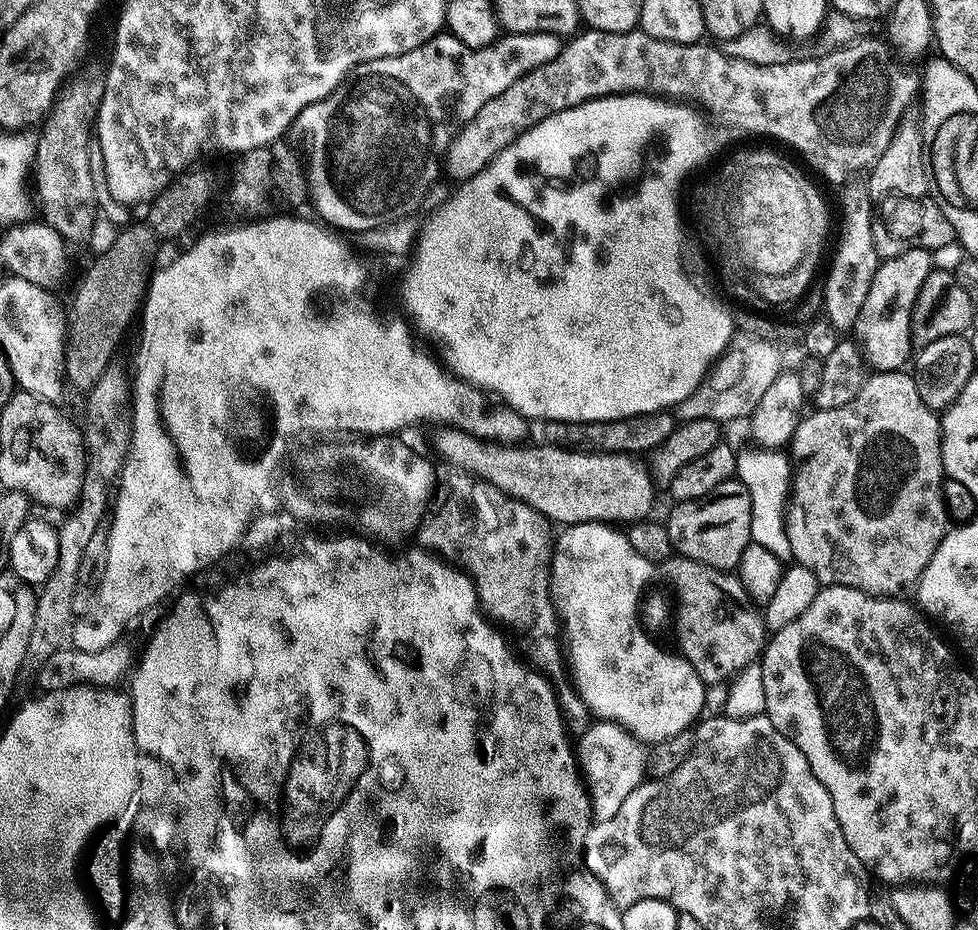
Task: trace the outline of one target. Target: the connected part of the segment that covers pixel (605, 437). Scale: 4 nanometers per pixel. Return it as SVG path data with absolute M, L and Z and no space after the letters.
M671 411L651 412L641 416L631 416L625 420L599 420L598 422L586 422L575 424L569 420L550 420L543 425L544 437L547 443L561 448L570 448L581 452L622 452L625 454L638 454L634 452L649 453L666 440L676 428L678 421Z

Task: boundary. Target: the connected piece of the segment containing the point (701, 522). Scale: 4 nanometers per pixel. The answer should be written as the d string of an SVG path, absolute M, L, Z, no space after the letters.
M737 478L722 482L702 498L681 500L666 517L673 549L679 555L723 572L732 572L742 558L742 550L752 543L751 496L747 486Z

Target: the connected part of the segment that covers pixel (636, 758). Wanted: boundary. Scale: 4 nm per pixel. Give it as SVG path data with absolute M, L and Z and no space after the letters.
M609 720L592 722L592 725L581 734L580 741L575 741L574 757L583 786L587 789L588 801L592 804L592 819L595 822L606 822L610 818L614 818L614 814L618 814L622 802L626 802L628 795L646 779L648 754L645 745L636 740L622 726L611 724Z

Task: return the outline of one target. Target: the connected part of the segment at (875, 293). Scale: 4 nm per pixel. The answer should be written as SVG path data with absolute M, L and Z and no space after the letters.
M908 248L902 254L881 259L876 266L874 282L870 282L870 294L866 294L866 302L862 302L862 310L858 310L858 318L854 325L855 343L864 355L865 365L876 372L898 372L909 363L914 352L912 342L912 311L918 298L918 290L922 290L922 282L926 282L932 273L932 253L927 248Z

